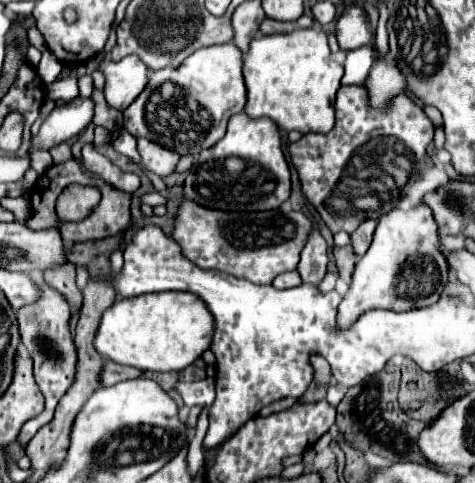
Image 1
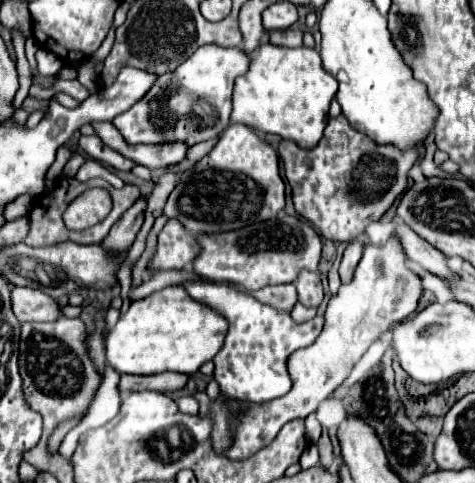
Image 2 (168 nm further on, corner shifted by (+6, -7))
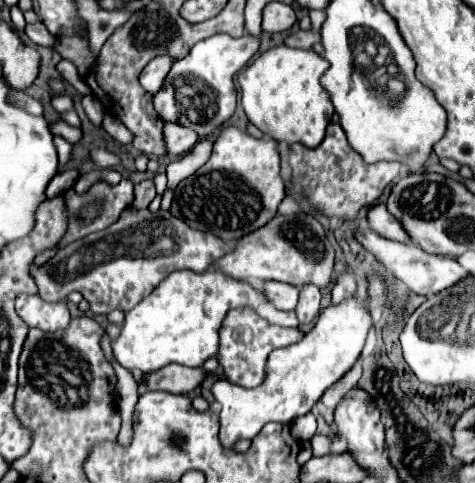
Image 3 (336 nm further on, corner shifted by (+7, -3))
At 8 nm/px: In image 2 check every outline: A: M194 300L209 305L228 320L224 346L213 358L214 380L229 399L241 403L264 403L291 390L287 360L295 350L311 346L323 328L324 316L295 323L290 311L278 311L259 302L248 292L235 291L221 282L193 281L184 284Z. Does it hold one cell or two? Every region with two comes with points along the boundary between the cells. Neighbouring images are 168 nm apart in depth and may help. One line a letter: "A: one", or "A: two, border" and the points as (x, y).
A: one

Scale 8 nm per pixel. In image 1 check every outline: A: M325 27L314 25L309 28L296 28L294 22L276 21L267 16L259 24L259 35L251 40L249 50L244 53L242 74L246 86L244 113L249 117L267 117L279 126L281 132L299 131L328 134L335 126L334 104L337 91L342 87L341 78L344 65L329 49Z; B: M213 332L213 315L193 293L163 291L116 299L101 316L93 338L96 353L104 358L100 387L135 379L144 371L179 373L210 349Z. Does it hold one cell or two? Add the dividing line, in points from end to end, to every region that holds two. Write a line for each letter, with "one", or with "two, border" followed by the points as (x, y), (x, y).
A: two, border (295, 27), (293, 30), (283, 33), (259, 35)
B: two, border (104, 360), (109, 359), (120, 364), (134, 366), (141, 372)

